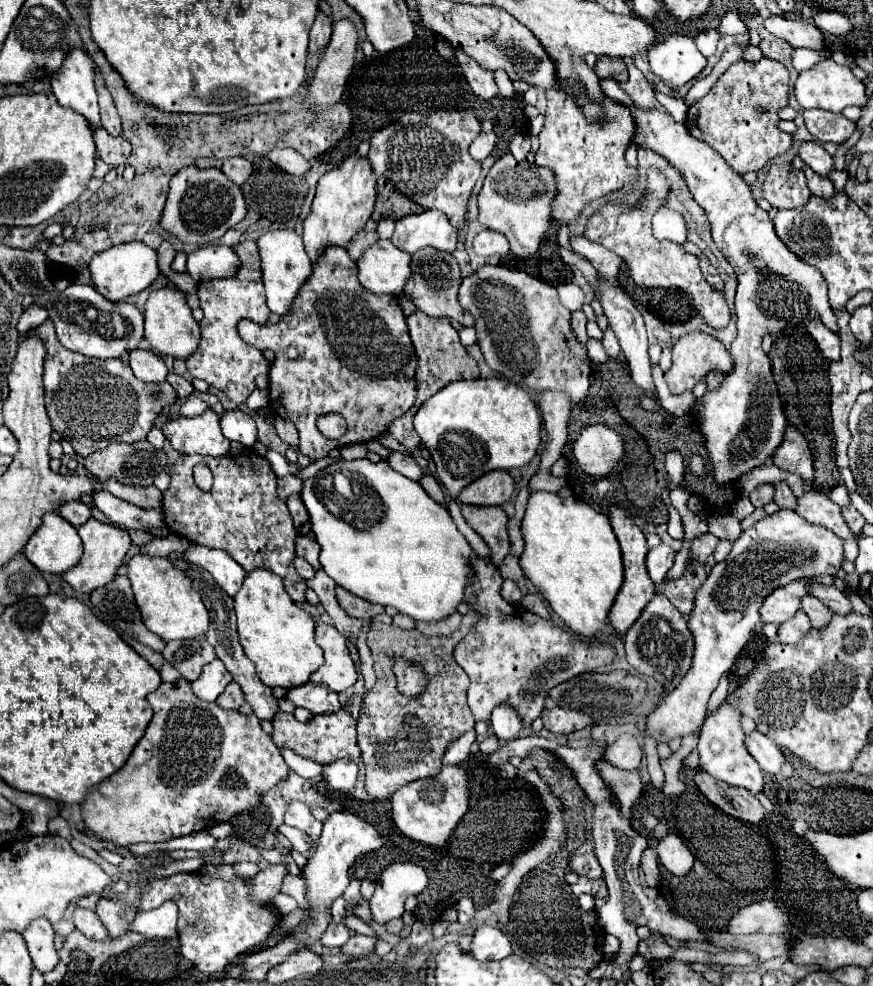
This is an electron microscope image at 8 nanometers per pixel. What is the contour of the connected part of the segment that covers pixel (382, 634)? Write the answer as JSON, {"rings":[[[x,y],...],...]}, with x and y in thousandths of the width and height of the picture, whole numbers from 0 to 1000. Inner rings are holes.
{"rings":[[[536,620],[529,626],[525,640],[513,646],[486,646],[479,638],[463,640],[442,632],[428,632],[424,636],[422,656],[428,666],[428,681],[433,689],[415,713],[410,731],[410,758],[419,778],[417,800],[426,810],[444,810],[451,802],[470,792],[499,786],[506,780],[504,770],[513,754],[543,737],[543,727],[534,713],[538,687],[518,664],[522,652],[541,638],[543,630],[545,622]],[[454,664],[463,664],[486,674],[486,681],[490,683],[490,699],[481,711],[467,711],[467,707],[458,707],[458,703],[454,703],[454,689],[449,683],[449,666]]]}

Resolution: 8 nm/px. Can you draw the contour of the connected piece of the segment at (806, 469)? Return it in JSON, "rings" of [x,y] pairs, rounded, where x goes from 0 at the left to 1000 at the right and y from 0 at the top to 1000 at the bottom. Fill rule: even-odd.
{"rings":[[[910,431],[900,433],[898,445],[896,445],[893,453],[887,457],[884,468],[889,474],[893,474],[903,480],[912,480],[921,488],[932,486],[932,474],[930,474],[932,466],[930,466],[926,447]]]}

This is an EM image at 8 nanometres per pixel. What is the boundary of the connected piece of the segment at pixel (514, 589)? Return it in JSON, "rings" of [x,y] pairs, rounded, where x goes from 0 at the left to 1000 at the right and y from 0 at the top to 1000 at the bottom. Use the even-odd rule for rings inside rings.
{"rings":[[[577,589],[577,593],[575,593],[575,605],[582,612],[596,612],[598,601],[596,601],[596,597],[593,597],[593,593],[589,589]]]}

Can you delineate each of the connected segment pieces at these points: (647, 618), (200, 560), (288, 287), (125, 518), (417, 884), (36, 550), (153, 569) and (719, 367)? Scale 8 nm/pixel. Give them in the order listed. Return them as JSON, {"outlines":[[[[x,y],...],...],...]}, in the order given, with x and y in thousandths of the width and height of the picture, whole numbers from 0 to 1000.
{"outlines":[[[[751,603],[733,624],[733,630],[729,630],[729,634],[724,634],[715,646],[719,672],[731,678],[731,683],[756,691],[763,699],[774,699],[793,672],[795,650],[786,636],[788,634],[781,622],[763,605]]],[[[218,553],[211,563],[213,567],[220,567],[220,571],[234,575],[243,583],[247,593],[263,605],[268,605],[277,595],[282,581],[266,565],[261,565],[261,561],[234,557],[229,553]]],[[[307,234],[296,242],[298,261],[300,261],[300,277],[302,277],[302,291],[305,291],[305,305],[312,317],[318,322],[334,317],[337,303],[357,277],[357,265],[348,255],[346,238],[339,234]]],[[[112,498],[105,502],[108,514],[115,516],[128,530],[142,534],[142,537],[174,537],[183,534],[188,537],[188,520],[186,516],[160,516],[156,512],[149,512],[135,504],[131,504],[124,498]]],[[[449,875],[438,883],[435,898],[431,900],[424,912],[424,926],[426,932],[435,938],[444,936],[447,932],[460,930],[463,914],[470,908],[483,906],[488,900],[490,889],[481,877],[474,875]]],[[[53,520],[25,561],[48,581],[71,583],[92,569],[94,547],[66,520]]],[[[158,561],[147,571],[147,587],[151,591],[153,608],[163,622],[165,634],[188,650],[220,648],[238,640],[241,626],[229,601],[220,595],[220,587],[197,569]]],[[[797,336],[797,338],[790,338],[790,340],[774,346],[774,350],[770,352],[770,372],[761,378],[761,382],[763,382],[763,388],[767,392],[767,399],[781,401],[786,397],[793,397],[795,390],[800,386],[804,386],[813,376],[827,376],[827,378],[838,376],[836,358],[829,354],[829,350],[822,344],[818,344],[813,340],[804,340],[802,336]]]]}

